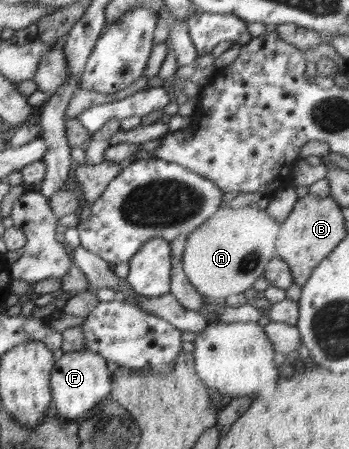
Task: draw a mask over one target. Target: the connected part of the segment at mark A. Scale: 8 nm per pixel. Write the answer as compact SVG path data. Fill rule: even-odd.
M248 205L243 209L221 206L215 214L201 223L195 231L192 231L185 242L182 255L182 268L188 277L190 284L207 298L221 299L229 295L244 292L249 289L261 275L271 259L274 259L275 240L280 232L280 223L269 216L264 209Z

